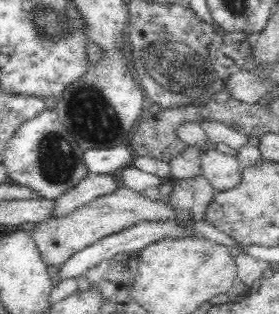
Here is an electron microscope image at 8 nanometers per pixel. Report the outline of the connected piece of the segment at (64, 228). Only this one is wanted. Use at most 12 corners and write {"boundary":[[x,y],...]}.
{"boundary":[[120,184],[32,237],[59,266],[100,238],[141,221],[173,219],[159,200]]}

